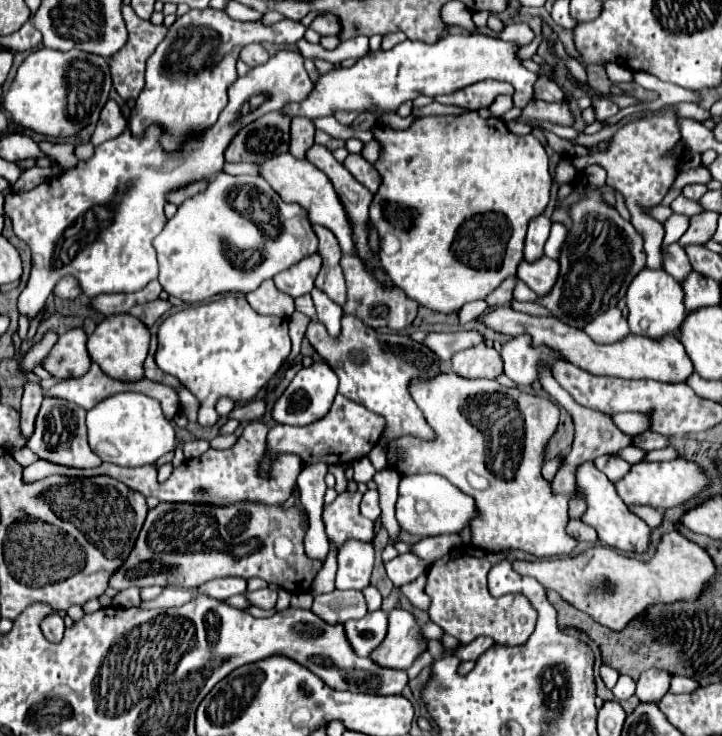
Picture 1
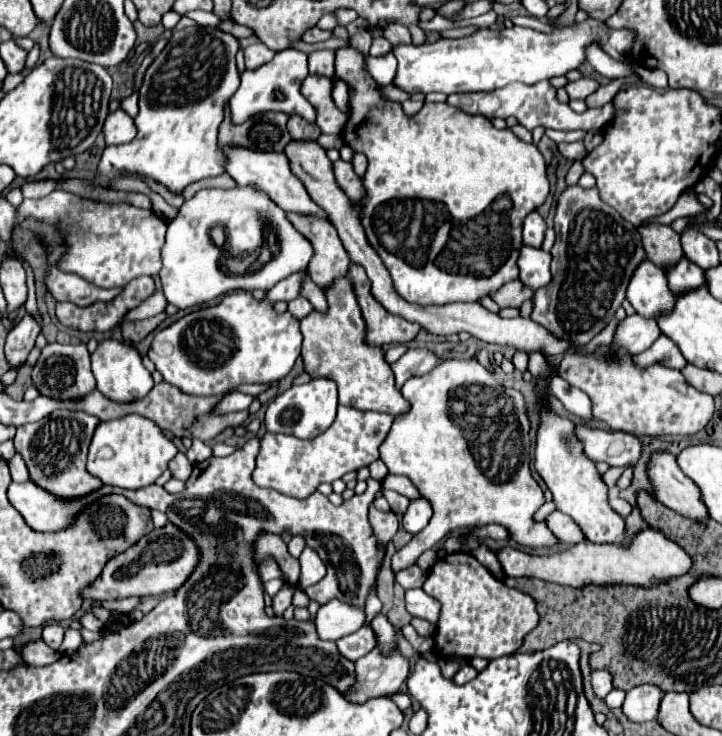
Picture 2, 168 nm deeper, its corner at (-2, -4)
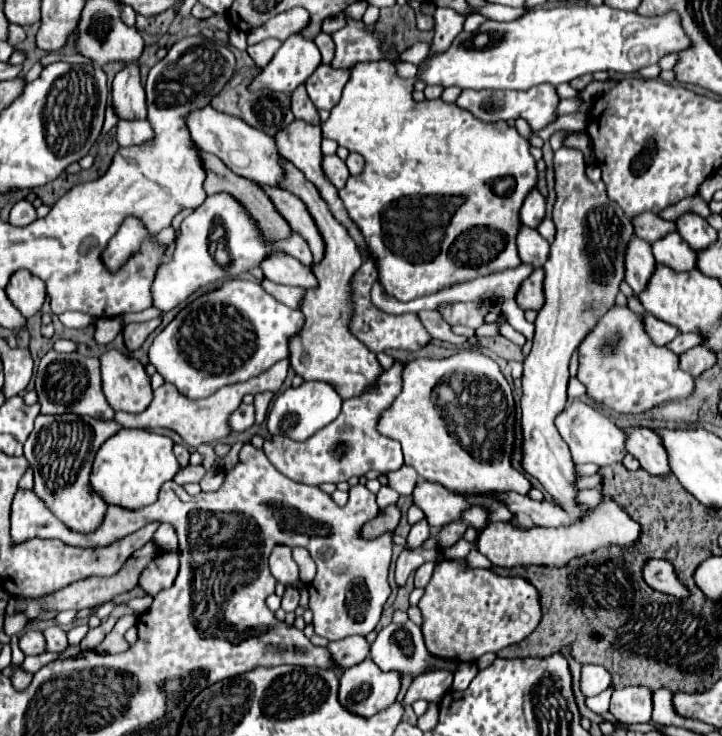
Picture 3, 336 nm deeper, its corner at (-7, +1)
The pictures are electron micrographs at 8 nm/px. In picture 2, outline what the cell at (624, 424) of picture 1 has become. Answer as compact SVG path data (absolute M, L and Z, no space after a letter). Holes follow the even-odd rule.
M555 375L549 379L549 389L565 405L567 411L575 413L577 417L585 421L591 421L591 401L581 389L569 385L565 379L555 377Z

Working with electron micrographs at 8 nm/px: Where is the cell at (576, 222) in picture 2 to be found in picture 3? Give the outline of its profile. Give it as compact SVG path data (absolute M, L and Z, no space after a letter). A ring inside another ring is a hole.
M566 148L554 152L554 170L556 170L556 204L554 204L554 224L556 224L556 238L550 244L550 260L544 264L544 306L538 310L536 316L536 336L532 344L532 352L524 360L524 376L522 376L522 432L524 432L524 458L522 466L528 474L540 480L550 496L574 518L580 522L588 506L576 500L578 488L576 482L580 480L576 474L576 464L572 462L568 444L562 440L554 426L554 418L564 410L566 404L566 386L568 386L568 362L574 350L582 344L582 340L590 334L590 330L598 324L598 320L616 304L616 296L620 292L620 282L624 280L624 258L630 240L634 238L632 220L626 218L622 208L606 196L602 180L592 182L584 174L584 154L578 148Z

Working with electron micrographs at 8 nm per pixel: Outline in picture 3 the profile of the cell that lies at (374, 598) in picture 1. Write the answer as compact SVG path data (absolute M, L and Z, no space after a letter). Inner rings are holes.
M410 620L382 628L372 642L370 658L382 670L398 670L402 674L424 674L428 668L456 670L456 662L434 660L428 654L420 626Z

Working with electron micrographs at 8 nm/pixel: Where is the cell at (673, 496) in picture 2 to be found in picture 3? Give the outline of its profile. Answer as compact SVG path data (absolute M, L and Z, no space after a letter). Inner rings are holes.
M626 428L624 430L628 440L628 452L638 458L640 466L652 474L652 476L666 476L670 474L670 464L668 464L668 452L660 440L658 434L654 434L648 428Z

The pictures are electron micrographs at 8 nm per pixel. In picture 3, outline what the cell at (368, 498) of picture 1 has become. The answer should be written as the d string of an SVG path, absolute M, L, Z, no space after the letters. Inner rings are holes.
M382 486L382 488L378 490L376 498L378 498L378 506L380 506L380 508L388 508L388 506L394 506L394 504L398 502L400 494L398 494L396 490L388 488L388 486Z

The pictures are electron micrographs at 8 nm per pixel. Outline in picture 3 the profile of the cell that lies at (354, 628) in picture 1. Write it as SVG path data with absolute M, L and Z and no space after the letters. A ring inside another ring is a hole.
M348 636L328 644L328 650L334 662L342 668L350 668L360 664L370 654L370 644L364 636Z

